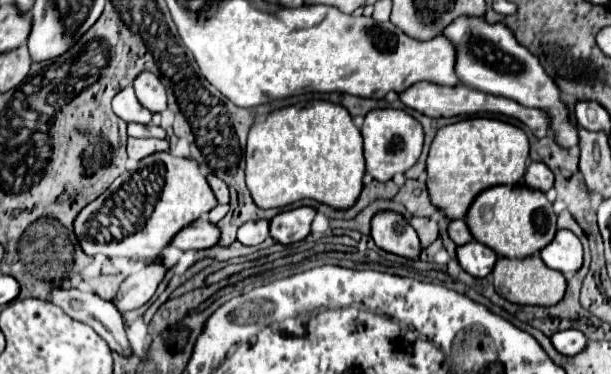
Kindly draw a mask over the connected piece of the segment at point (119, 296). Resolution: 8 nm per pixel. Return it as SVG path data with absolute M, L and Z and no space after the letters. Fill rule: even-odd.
M145 264L141 270L131 274L123 284L119 286L117 294L113 296L115 308L123 314L135 308L141 308L157 290L159 282L165 276L165 264Z

